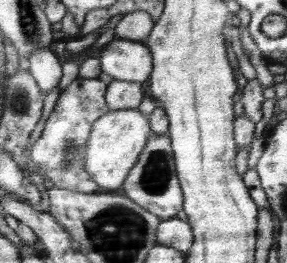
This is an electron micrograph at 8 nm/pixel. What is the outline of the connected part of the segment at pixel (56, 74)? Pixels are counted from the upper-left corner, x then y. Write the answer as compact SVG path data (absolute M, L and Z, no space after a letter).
M50 48L40 49L29 59L30 72L37 79L40 89L45 94L60 87L64 68L61 58Z

